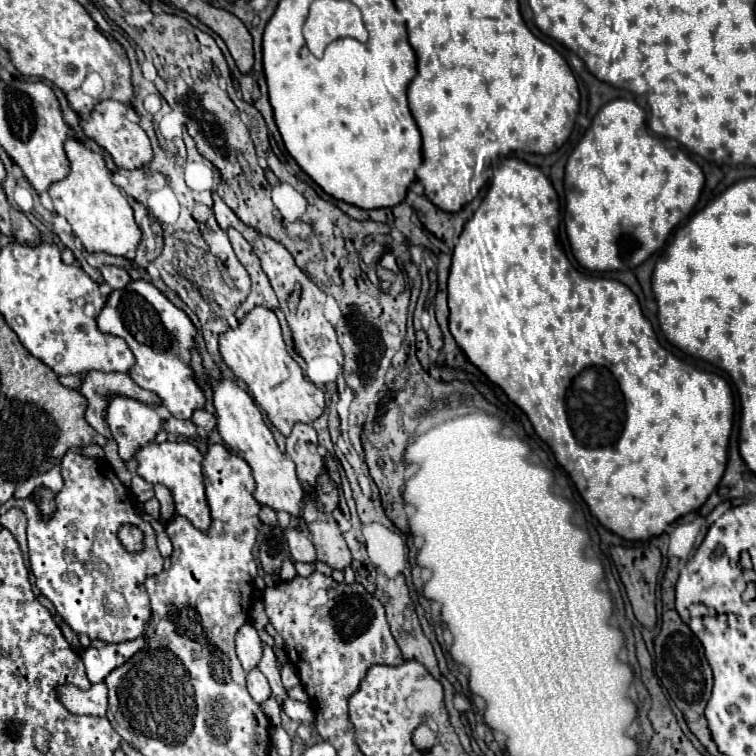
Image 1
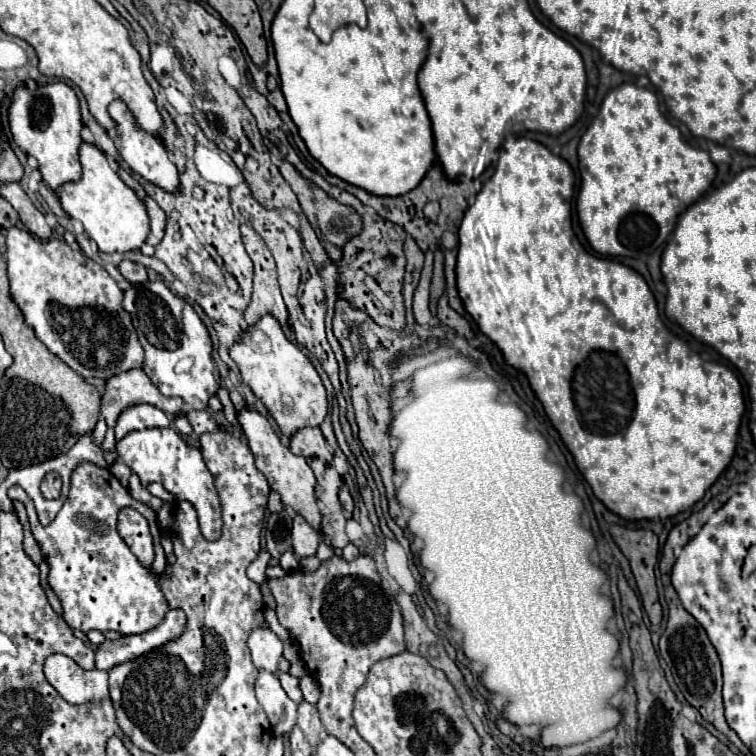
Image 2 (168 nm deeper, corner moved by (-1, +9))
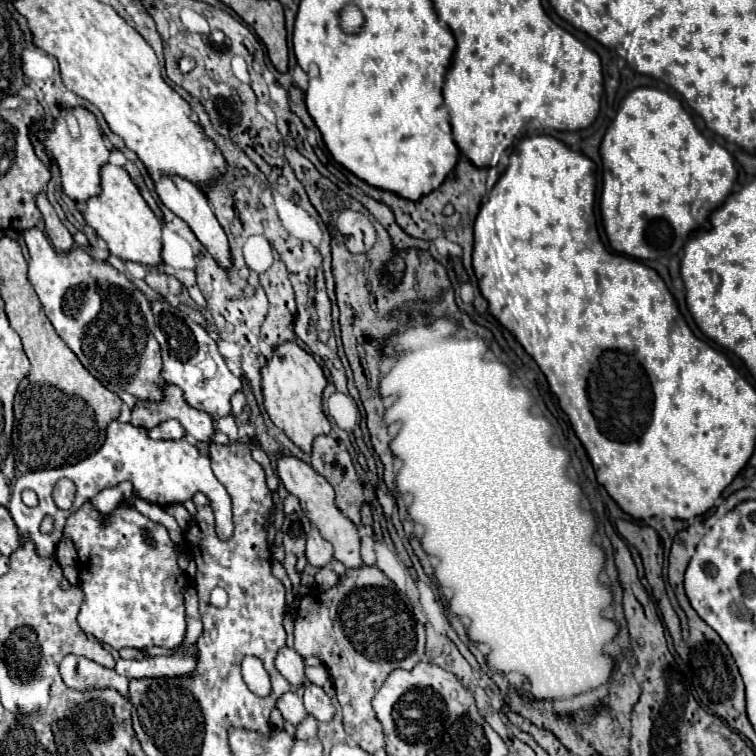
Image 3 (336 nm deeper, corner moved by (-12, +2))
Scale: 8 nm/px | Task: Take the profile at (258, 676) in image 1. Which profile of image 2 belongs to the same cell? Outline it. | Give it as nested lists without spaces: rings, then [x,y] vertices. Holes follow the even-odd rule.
[[[259,671],[255,691],[257,691],[257,701],[261,703],[271,721],[273,733],[285,735],[287,731],[291,731],[297,721],[297,703],[293,703],[287,697],[277,675],[269,671]]]

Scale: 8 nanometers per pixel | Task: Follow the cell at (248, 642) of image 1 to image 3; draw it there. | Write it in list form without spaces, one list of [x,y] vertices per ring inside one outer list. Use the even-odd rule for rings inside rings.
[[[288,646],[280,648],[278,654],[276,654],[276,662],[274,662],[274,664],[276,664],[276,670],[278,670],[290,684],[300,686],[302,682],[306,682],[304,662],[302,662],[302,656],[300,656],[296,650],[292,650],[292,648],[288,648]]]

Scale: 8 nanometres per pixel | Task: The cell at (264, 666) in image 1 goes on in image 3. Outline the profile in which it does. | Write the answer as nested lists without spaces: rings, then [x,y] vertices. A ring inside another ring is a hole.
[[[308,684],[304,690],[304,706],[310,716],[314,716],[320,722],[328,722],[334,716],[334,706],[330,696],[314,684]]]

